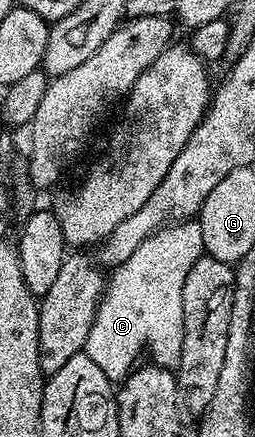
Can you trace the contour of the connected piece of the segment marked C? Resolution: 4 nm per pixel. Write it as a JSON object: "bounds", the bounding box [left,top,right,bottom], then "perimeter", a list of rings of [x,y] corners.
{"bounds":[86,221,205,381],"perimeter":[[[196,221],[174,223],[159,227],[138,249],[134,249],[131,257],[126,257],[122,266],[111,272],[104,288],[104,294],[97,306],[93,327],[89,331],[86,353],[102,373],[113,381],[120,381],[133,370],[136,358],[148,350],[152,354],[151,362],[158,367],[174,369],[182,357],[182,333],[184,318],[182,317],[182,285],[186,285],[186,273],[194,269],[194,261],[205,254],[202,230]]]}

